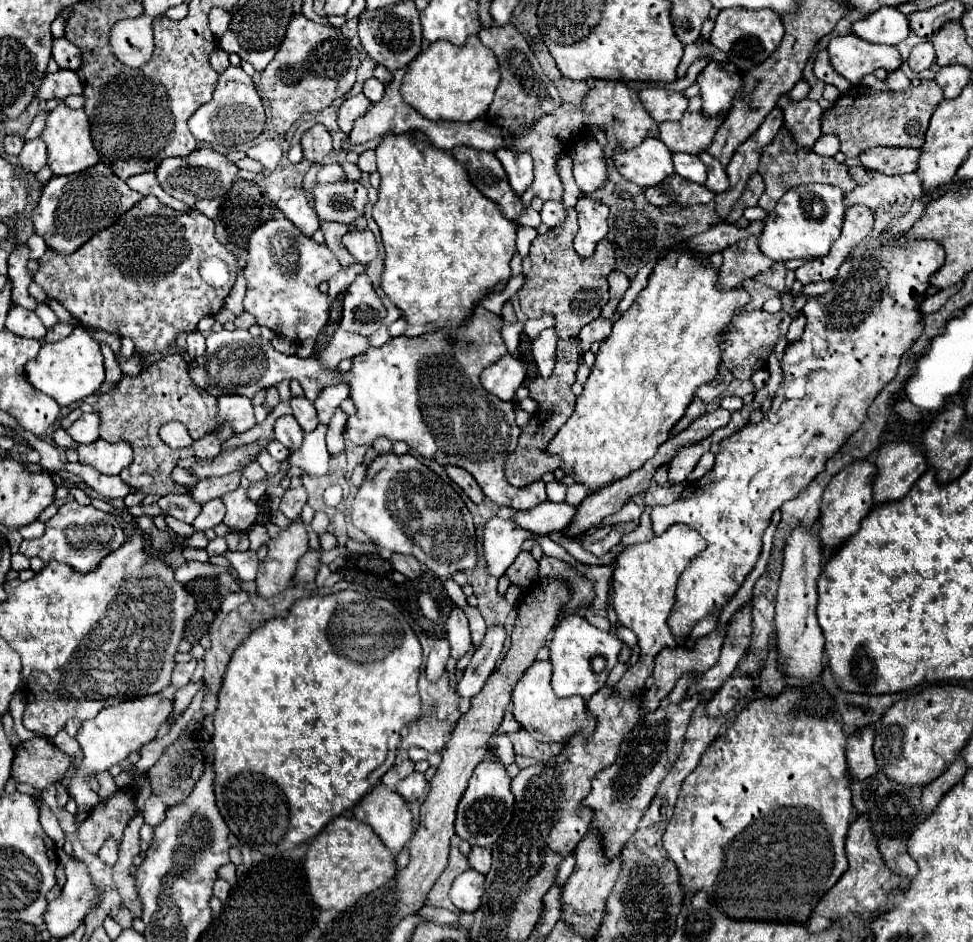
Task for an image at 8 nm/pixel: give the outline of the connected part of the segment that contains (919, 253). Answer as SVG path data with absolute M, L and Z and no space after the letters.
M876 239L874 243L870 243L870 245L866 247L864 253L858 253L858 255L854 255L854 257L848 257L846 263L838 269L838 275L836 275L836 287L834 287L832 291L824 293L824 295L810 297L808 303L804 305L804 309L802 309L802 313L806 315L806 327L804 327L804 333L802 333L802 337L800 337L796 343L790 343L790 345L786 347L786 353L784 353L784 359L782 359L784 383L782 383L782 387L776 391L776 395L774 395L774 399L772 399L772 407L770 407L770 411L766 413L766 417L762 419L762 423L758 423L758 425L750 425L750 423L748 423L746 427L742 427L742 429L736 431L734 435L730 435L730 437L726 437L726 439L720 441L720 451L718 451L718 455L716 455L716 463L714 463L712 471L706 473L702 479L688 483L688 485L694 485L694 487L702 487L698 493L690 493L690 495L686 493L686 495L682 495L678 501L674 501L672 505L658 505L658 507L652 507L652 515L650 515L650 519L652 519L652 529L654 529L656 535L662 533L662 529L668 529L668 527L674 525L674 523L686 523L686 525L690 525L692 529L696 529L696 531L706 539L706 543L708 543L706 549L704 549L704 551L702 551L702 553L700 553L700 555L686 567L686 571L682 573L682 577L680 577L680 581L678 581L678 587L676 587L676 603L674 603L672 613L670 613L670 617L668 617L668 627L672 629L672 633L674 633L678 645L684 645L684 643L686 643L686 637L690 635L690 631L694 629L694 625L696 625L700 619L704 619L704 617L708 617L708 615L720 615L722 609L724 609L724 605L726 605L726 603L736 595L736 591L742 587L744 577L754 569L754 565L756 565L756 561L758 561L758 555L760 555L760 551L762 551L762 535L764 535L766 527L770 525L770 517L772 517L772 513L774 513L776 509L780 509L780 505L782 505L784 501L798 497L798 493L804 491L804 489L808 487L808 483L810 483L810 481L824 469L826 461L828 461L834 453L838 453L838 449L846 443L846 439L862 427L862 423L864 423L864 419L866 419L866 411L868 411L868 407L872 405L872 401L876 399L876 395L882 391L882 387L888 385L888 383L894 379L894 375L896 375L896 371L898 371L898 365L900 365L900 357L906 353L906 349L910 349L912 341L916 341L918 335L922 333L922 317L920 317L920 313L918 313L918 301L916 301L916 295L922 295L922 293L928 289L926 281L930 279L930 273L936 273L936 271L942 267L942 261L944 261L942 247L940 247L940 245L934 245L934 241L904 241L904 239L898 239L898 241L890 243L890 245L880 245L880 241Z

